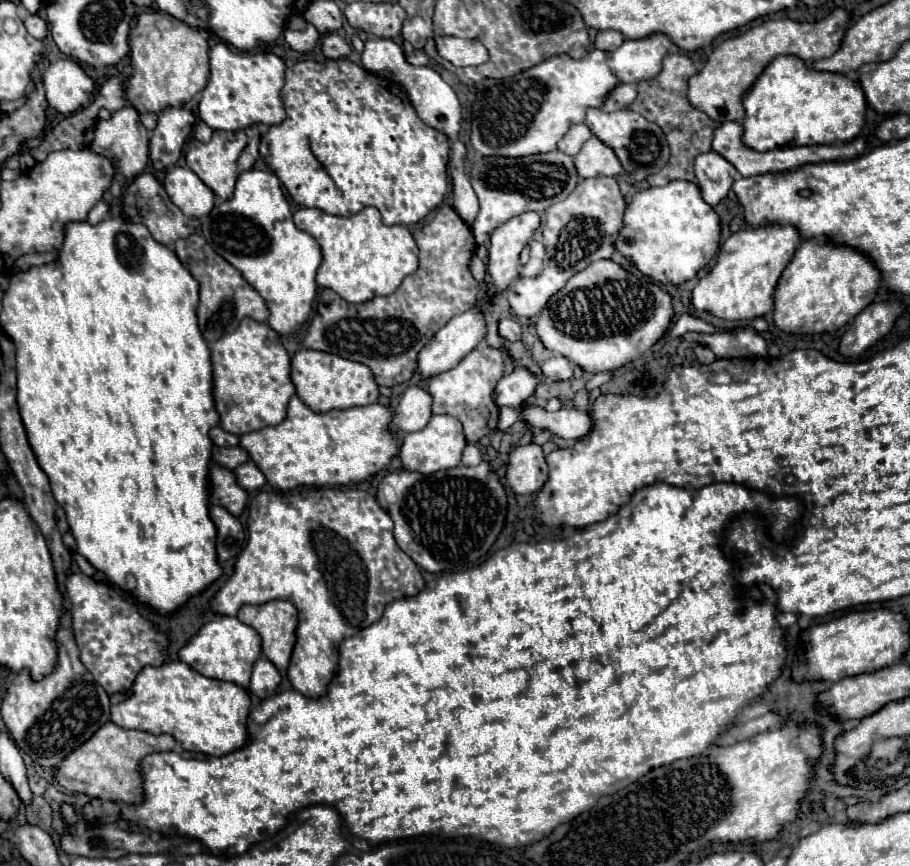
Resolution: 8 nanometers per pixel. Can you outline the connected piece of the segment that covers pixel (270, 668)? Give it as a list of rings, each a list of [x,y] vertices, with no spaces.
[[[261,656],[255,662],[255,670],[251,674],[251,684],[249,684],[249,692],[253,696],[259,696],[261,700],[273,696],[277,692],[277,686],[281,684],[281,674],[275,668],[275,664],[271,664],[271,660],[267,660],[265,656]]]

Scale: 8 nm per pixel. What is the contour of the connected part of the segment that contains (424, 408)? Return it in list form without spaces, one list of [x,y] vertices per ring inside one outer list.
[[[411,384],[405,390],[399,406],[393,410],[395,412],[393,428],[405,434],[423,430],[433,416],[431,404],[433,404],[433,396],[429,394],[429,390],[421,388],[419,384]]]

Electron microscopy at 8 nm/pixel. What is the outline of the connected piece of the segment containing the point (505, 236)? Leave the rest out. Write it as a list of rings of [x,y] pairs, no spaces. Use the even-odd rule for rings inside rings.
[[[525,212],[519,214],[491,232],[489,246],[489,276],[491,284],[501,290],[507,288],[519,274],[519,254],[531,240],[533,232],[539,228],[539,214]]]

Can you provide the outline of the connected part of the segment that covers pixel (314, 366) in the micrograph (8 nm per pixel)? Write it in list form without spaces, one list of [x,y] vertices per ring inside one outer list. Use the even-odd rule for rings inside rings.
[[[301,348],[291,358],[291,380],[297,388],[297,396],[315,412],[329,412],[335,408],[353,408],[353,406],[369,406],[379,398],[379,386],[373,378],[371,368],[361,362],[345,360],[341,356]]]

